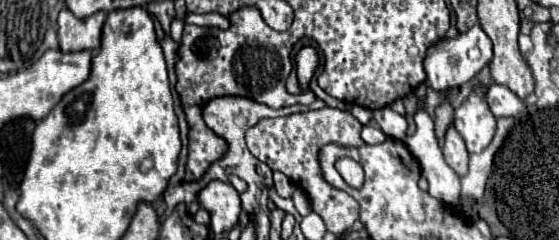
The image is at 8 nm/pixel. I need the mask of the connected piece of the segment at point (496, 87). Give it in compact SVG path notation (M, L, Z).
M490 84L486 92L486 102L496 118L518 117L524 110L524 102L502 84Z

